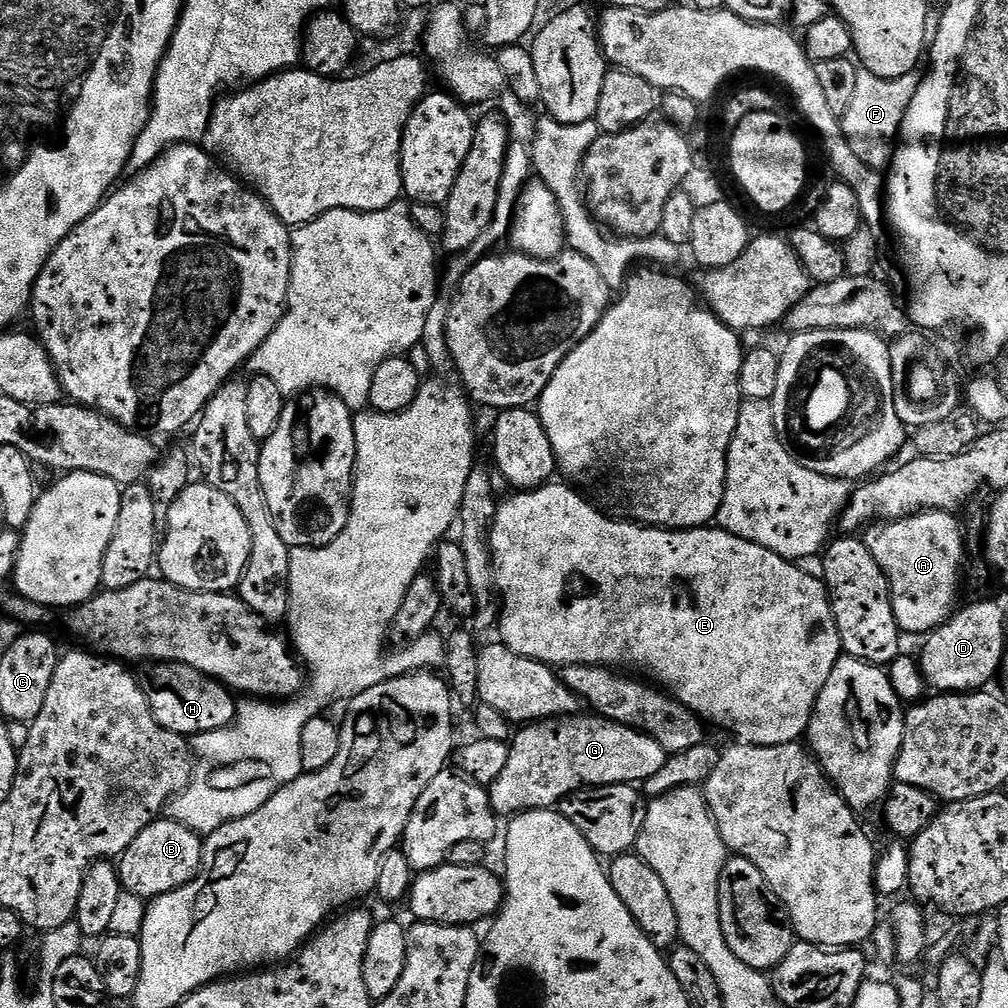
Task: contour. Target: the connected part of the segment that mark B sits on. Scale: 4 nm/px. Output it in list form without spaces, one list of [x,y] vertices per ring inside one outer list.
[[[171,818],[155,820],[118,857],[121,889],[145,902],[165,896],[191,882],[204,867],[204,840],[201,833]]]

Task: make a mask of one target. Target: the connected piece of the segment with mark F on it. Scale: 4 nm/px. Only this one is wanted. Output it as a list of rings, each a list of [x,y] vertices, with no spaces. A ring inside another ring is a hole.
[[[863,68],[860,69],[857,88],[854,89],[853,99],[846,114],[841,117],[841,124],[847,141],[854,149],[854,154],[871,168],[882,170],[891,163],[893,142],[899,135],[906,110],[917,93],[921,79],[917,71],[902,75],[901,78],[882,79]]]

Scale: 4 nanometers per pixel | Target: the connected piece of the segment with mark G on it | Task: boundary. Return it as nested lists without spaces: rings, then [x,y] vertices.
[[[599,714],[584,715],[562,716],[555,720],[526,724],[511,737],[506,766],[490,785],[492,809],[497,817],[511,818],[522,812],[531,812],[533,808],[555,809],[560,801],[582,788],[601,788],[603,784],[636,786],[654,778],[654,774],[662,770],[669,754],[648,733],[607,720]]]

